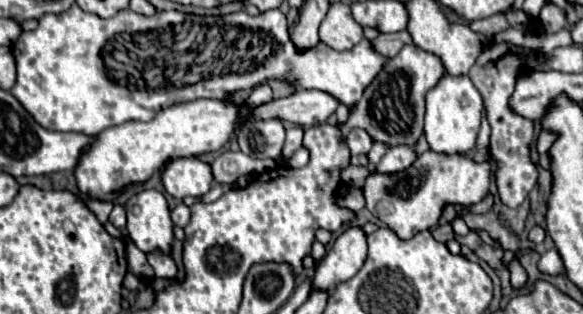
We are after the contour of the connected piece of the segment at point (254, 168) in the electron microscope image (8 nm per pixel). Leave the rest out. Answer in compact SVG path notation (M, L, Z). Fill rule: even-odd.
M223 152L213 164L213 176L217 182L227 182L233 184L237 178L247 176L251 172L265 172L271 170L275 166L275 162L269 160L259 160L259 158L249 158L247 154L241 152Z

